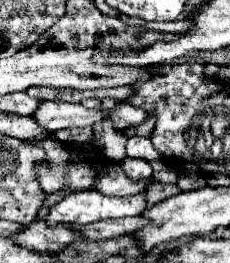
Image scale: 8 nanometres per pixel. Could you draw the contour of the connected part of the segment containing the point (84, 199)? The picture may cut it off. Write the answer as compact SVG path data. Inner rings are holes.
M81 190L67 194L63 200L51 204L47 210L49 212L43 220L49 226L61 226L61 224L87 226L107 218L125 218L141 214L145 210L145 194L111 198L95 190Z

